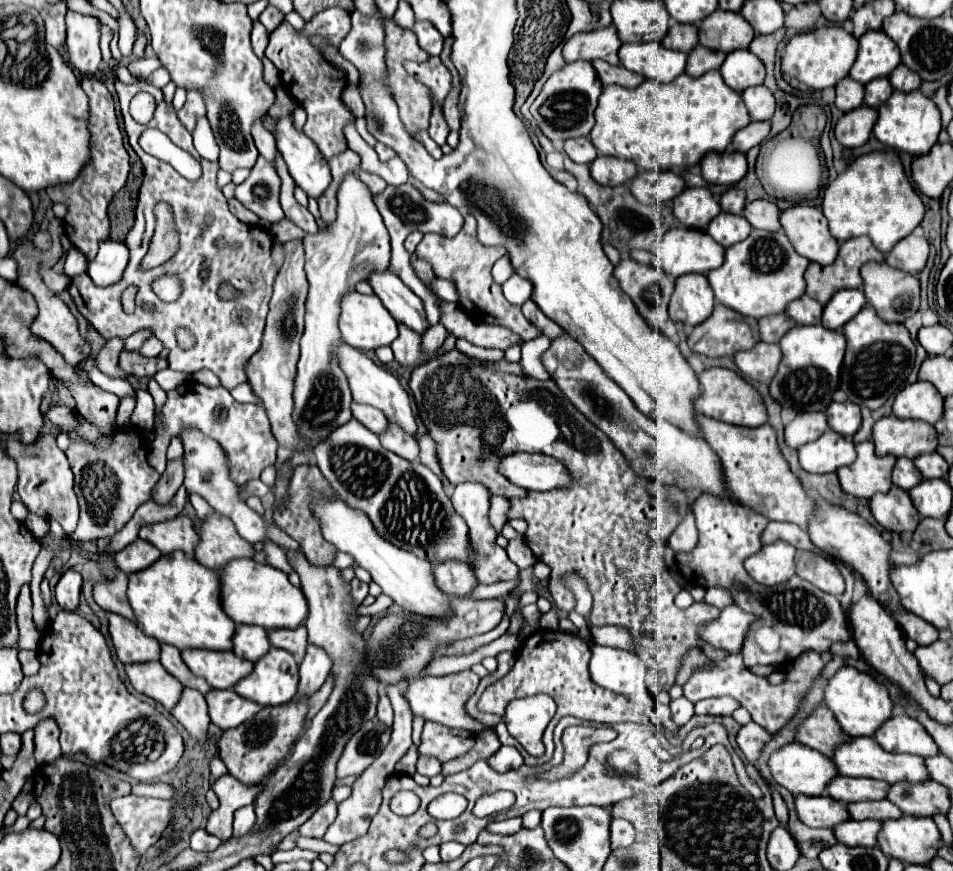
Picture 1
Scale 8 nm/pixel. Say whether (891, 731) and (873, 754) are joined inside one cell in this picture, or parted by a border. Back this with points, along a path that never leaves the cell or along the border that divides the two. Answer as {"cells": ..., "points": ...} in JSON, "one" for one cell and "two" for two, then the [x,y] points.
{"cells":"two","points":[[873,737],[874,740],[876,740],[876,742],[886,752],[908,753],[918,755],[924,758]]}

